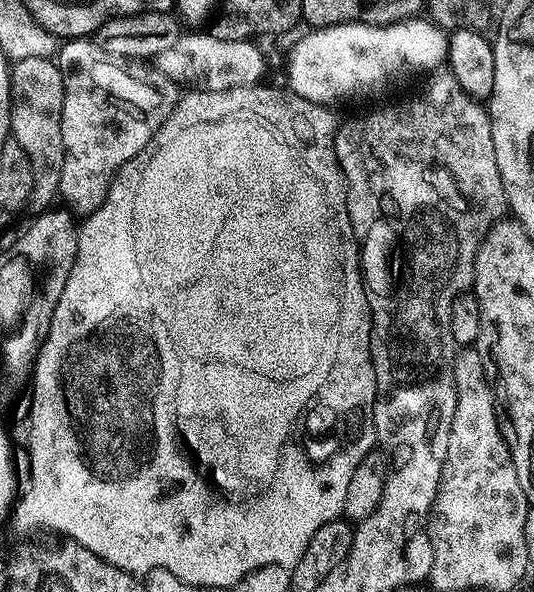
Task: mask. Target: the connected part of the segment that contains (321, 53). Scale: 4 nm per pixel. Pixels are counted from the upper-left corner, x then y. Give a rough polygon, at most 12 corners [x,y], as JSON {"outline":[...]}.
{"outline":[[431,19],[313,28],[287,88],[336,107],[448,60]]}

